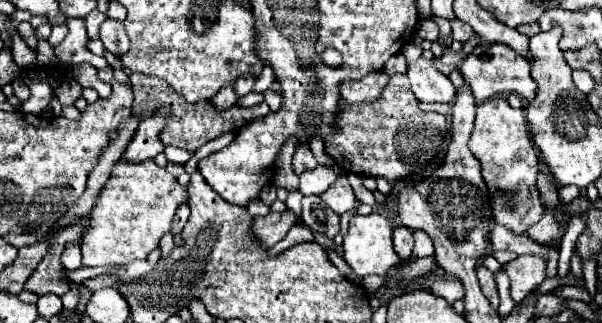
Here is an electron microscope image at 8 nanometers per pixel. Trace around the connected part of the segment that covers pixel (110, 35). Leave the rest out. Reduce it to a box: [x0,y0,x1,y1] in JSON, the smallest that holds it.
[99,18,130,57]

